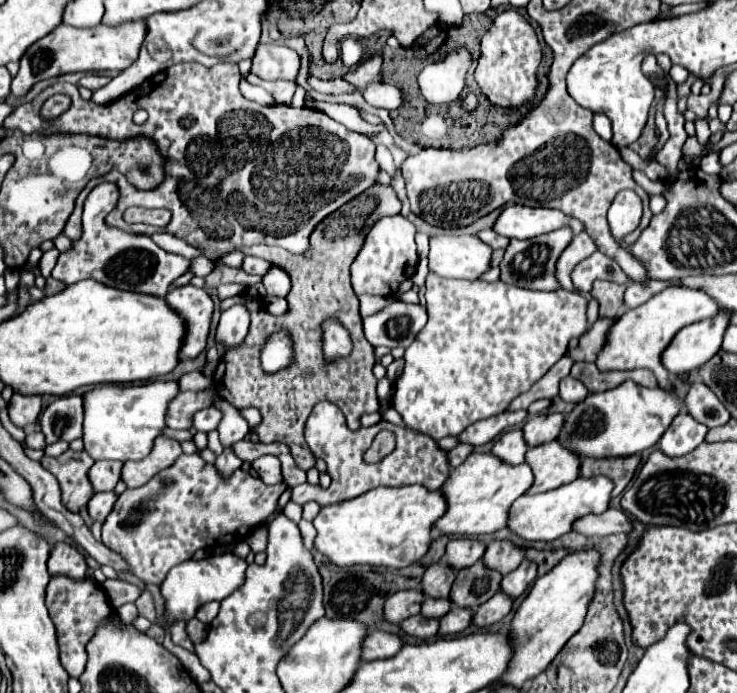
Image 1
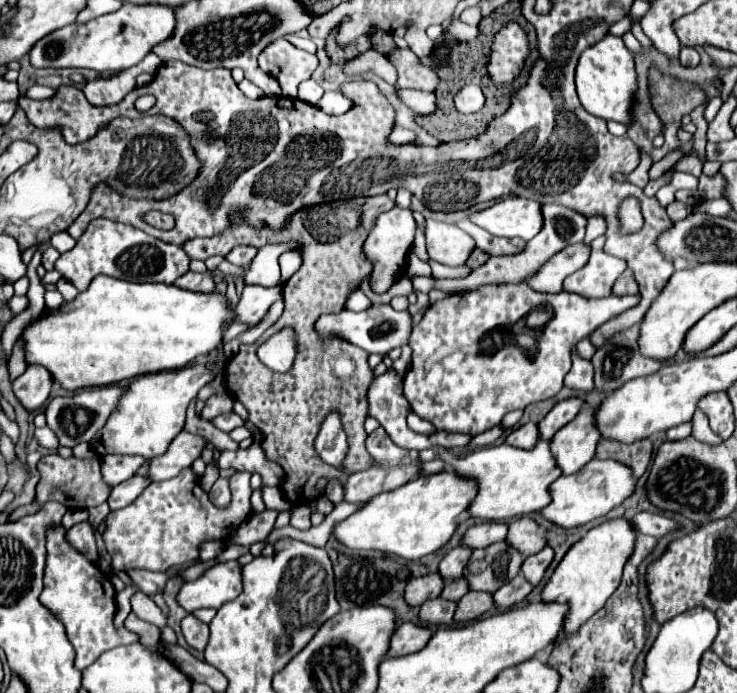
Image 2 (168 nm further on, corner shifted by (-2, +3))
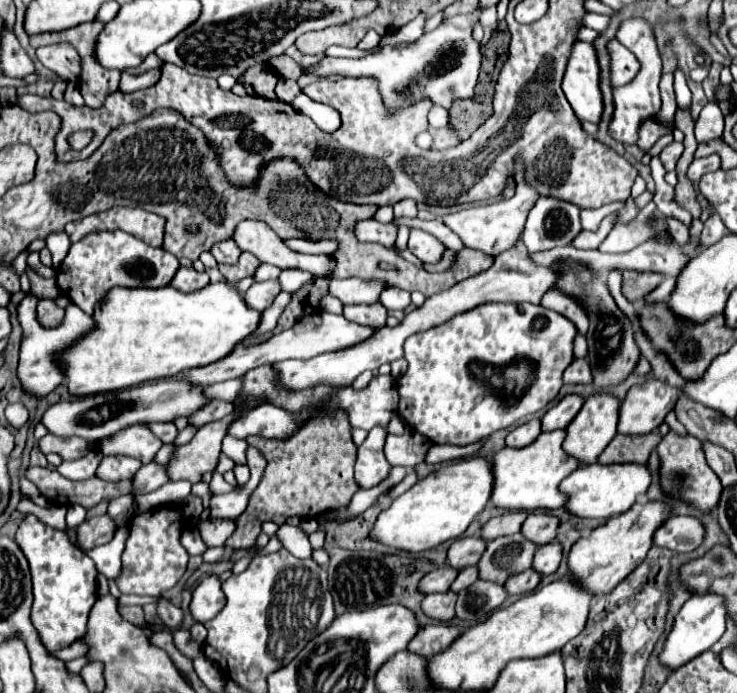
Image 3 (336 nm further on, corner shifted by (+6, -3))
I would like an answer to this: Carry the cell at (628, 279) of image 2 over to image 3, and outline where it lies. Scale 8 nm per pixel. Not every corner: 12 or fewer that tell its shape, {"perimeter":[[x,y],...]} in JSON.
{"perimeter":[[623,271],[623,295],[635,303],[663,281],[653,271]]}

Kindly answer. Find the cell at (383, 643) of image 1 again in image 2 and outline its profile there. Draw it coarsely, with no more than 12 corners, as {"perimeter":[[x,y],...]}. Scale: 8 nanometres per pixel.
{"perimeter":[[401,623],[391,635],[387,657],[423,649],[431,629]]}

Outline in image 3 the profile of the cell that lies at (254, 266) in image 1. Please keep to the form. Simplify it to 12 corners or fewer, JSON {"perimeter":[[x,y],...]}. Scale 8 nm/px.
{"perimeter":[[231,239],[211,247],[217,263],[237,263],[241,255]]}

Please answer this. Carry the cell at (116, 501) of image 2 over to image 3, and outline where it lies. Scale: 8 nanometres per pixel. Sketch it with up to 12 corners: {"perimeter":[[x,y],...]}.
{"perimeter":[[143,465],[133,477],[135,497],[169,483],[167,465]]}

